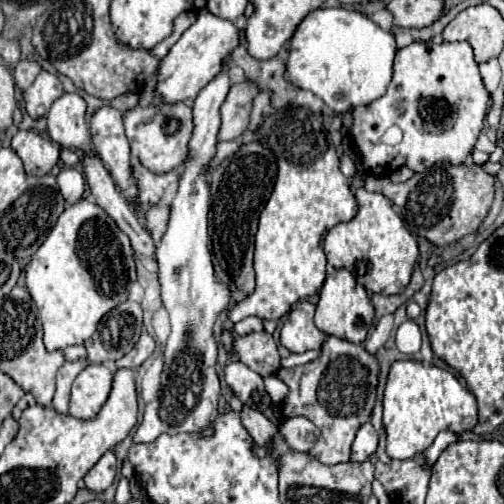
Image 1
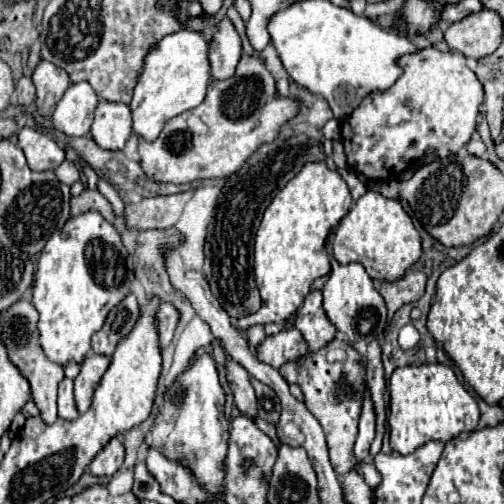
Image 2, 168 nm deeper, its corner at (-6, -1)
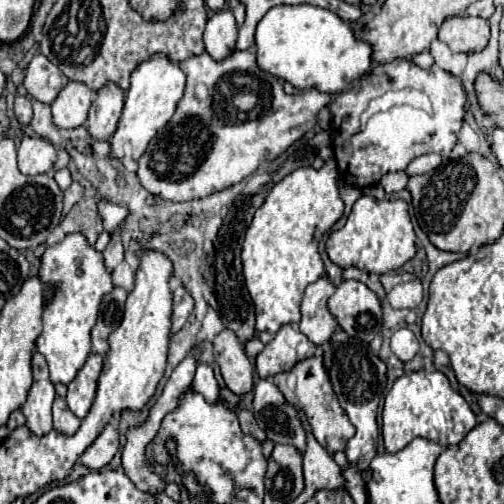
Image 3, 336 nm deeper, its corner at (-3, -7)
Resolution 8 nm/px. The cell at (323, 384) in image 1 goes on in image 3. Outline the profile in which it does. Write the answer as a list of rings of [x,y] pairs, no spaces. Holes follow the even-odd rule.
[[[313,356],[313,358],[299,362],[289,372],[281,372],[281,374],[273,376],[273,382],[283,392],[285,400],[289,400],[289,404],[293,404],[295,408],[299,408],[305,414],[305,418],[309,420],[311,432],[321,446],[325,446],[331,454],[337,450],[345,450],[345,444],[353,436],[355,428],[349,422],[349,418],[345,416],[345,410],[337,402],[337,396],[333,392],[333,386],[329,382],[329,376],[327,376],[327,370],[325,370],[321,358]]]

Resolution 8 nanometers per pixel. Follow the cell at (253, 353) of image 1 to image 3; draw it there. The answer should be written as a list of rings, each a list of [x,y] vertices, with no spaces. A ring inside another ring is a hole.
[[[285,324],[257,356],[257,374],[259,378],[271,378],[291,370],[297,362],[307,360],[313,354],[315,344],[309,342],[303,332],[295,330],[291,324]]]

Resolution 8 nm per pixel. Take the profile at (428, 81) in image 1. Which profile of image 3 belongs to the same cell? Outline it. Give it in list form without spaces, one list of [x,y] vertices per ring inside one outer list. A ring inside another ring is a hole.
[[[397,58],[383,66],[373,66],[369,76],[355,80],[345,92],[339,92],[337,98],[349,98],[343,100],[343,108],[329,106],[333,114],[331,138],[335,146],[337,142],[343,142],[343,152],[347,154],[347,170],[343,172],[339,162],[337,168],[341,180],[357,188],[373,186],[383,174],[405,170],[411,160],[430,152],[449,160],[461,128],[457,116],[465,116],[463,104],[467,100],[459,78],[439,66],[423,70],[405,58]],[[435,108],[441,108],[441,112]],[[359,116],[362,128],[357,132]],[[349,136],[353,136],[353,140],[349,140]]]

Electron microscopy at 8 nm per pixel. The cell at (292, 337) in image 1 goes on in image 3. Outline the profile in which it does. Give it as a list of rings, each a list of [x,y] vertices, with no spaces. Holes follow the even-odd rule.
[[[323,274],[317,282],[309,284],[301,302],[301,322],[299,330],[317,346],[327,342],[331,334],[337,330],[337,320],[333,320],[333,314],[329,312],[327,300],[335,292],[333,280]]]

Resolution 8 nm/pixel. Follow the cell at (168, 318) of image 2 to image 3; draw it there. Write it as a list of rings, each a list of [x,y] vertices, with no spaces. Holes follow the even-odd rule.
[[[185,286],[175,288],[175,292],[173,292],[173,326],[171,326],[173,334],[179,332],[181,326],[187,322],[189,314],[193,312],[193,302],[195,300]]]

